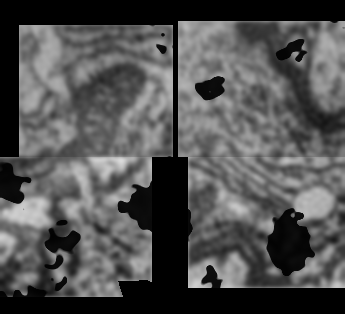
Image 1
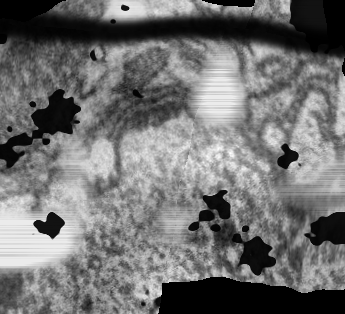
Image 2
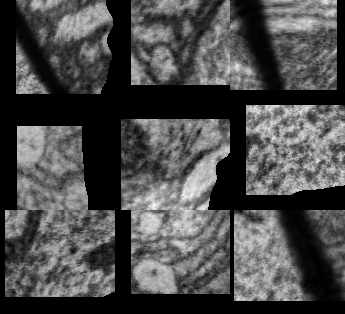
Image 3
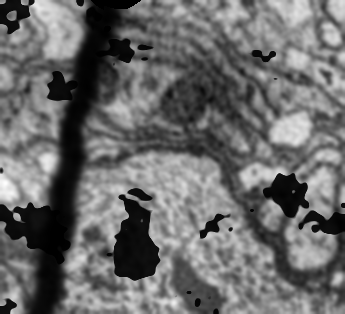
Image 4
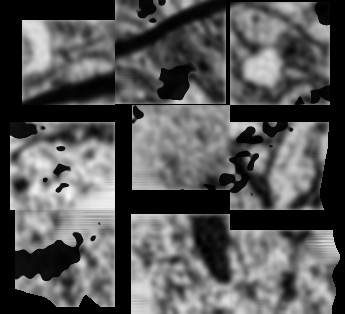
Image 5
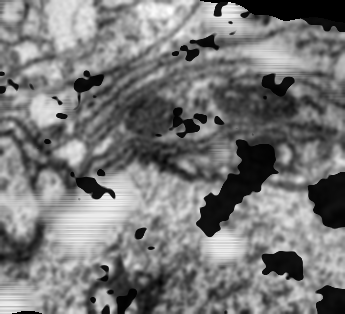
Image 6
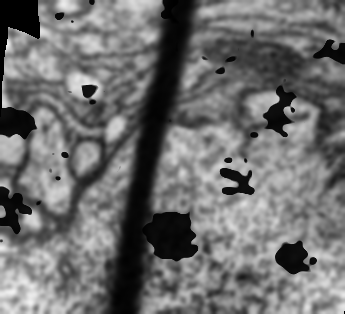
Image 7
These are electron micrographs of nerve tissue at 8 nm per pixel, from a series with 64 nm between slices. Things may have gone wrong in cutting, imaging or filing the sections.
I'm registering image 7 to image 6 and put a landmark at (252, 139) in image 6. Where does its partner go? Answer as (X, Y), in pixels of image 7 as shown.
(262, 97)

